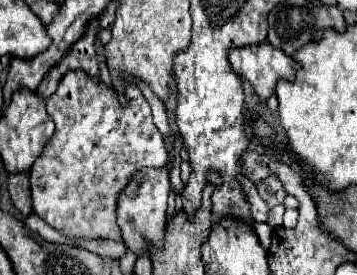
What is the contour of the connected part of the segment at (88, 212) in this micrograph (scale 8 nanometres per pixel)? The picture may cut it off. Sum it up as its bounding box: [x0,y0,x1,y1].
[30,70,168,242]

